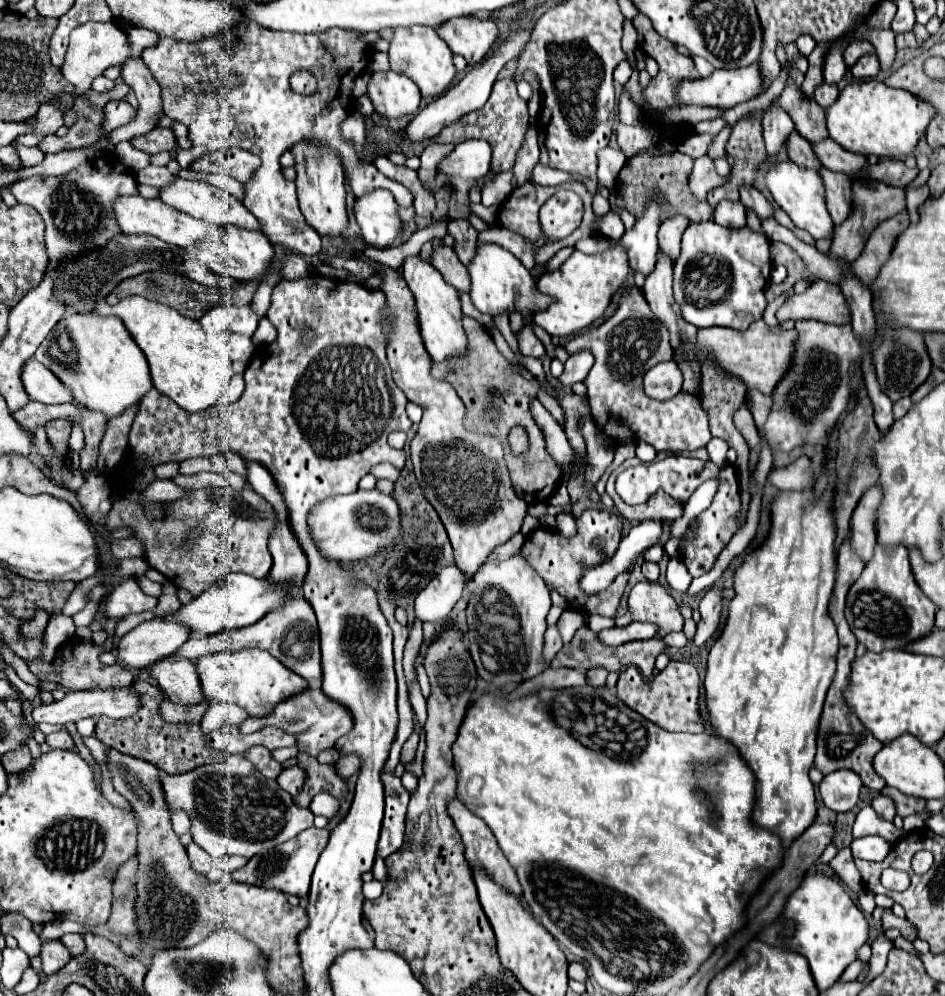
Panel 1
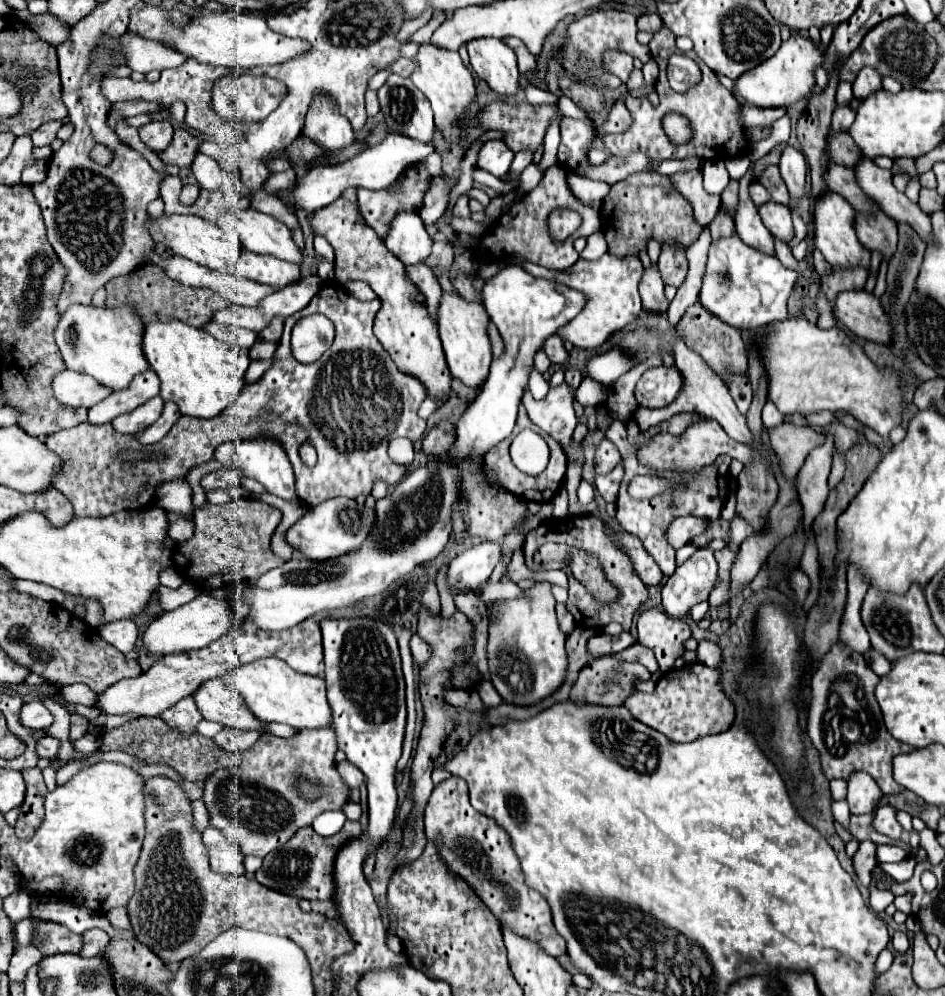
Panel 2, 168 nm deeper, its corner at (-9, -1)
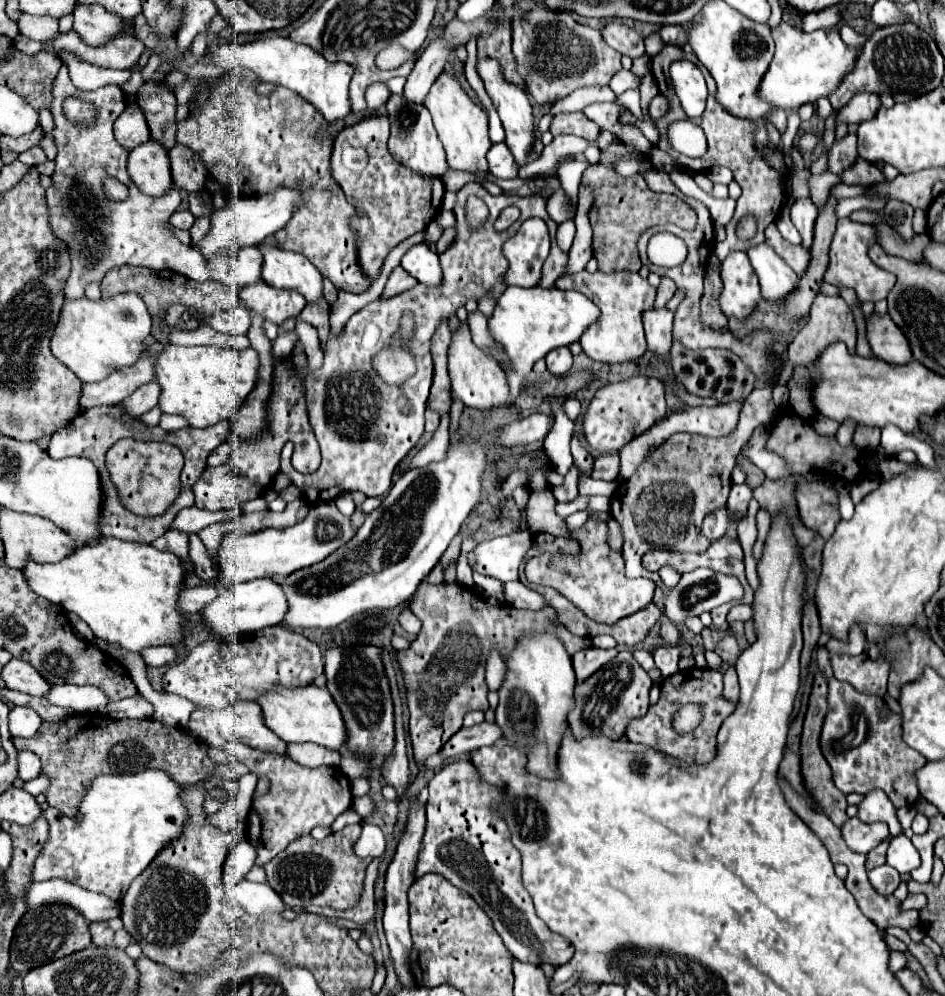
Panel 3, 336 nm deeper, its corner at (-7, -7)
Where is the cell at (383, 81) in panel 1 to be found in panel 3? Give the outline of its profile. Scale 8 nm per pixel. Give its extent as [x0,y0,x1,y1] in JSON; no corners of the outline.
[387,94,447,178]

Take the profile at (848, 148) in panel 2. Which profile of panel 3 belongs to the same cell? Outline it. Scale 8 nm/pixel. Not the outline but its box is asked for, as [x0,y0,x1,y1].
[841,158,885,184]

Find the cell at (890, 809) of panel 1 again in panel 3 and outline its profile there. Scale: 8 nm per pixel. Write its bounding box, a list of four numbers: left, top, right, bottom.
[841,818,891,854]

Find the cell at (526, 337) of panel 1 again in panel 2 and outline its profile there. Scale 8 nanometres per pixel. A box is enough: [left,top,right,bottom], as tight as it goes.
[545,336,569,364]

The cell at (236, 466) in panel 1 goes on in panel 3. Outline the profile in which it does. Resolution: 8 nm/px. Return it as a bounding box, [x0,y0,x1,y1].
[207,442,231,466]

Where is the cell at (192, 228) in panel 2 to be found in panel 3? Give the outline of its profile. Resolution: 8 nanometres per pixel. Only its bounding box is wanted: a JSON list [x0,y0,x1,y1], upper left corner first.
[207,246,261,288]

